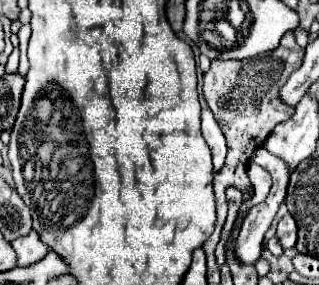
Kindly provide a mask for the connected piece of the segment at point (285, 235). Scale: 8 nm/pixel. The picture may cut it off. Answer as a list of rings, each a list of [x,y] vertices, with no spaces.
[[[285,214],[279,220],[277,236],[279,236],[283,248],[293,248],[295,246],[295,242],[297,242],[297,224],[295,224],[295,220],[293,220],[291,214]]]

